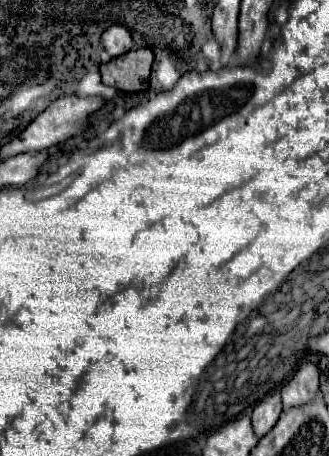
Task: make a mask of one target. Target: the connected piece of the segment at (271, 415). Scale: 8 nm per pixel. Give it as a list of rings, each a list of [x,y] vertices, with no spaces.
[[[279,392],[269,394],[259,406],[255,406],[253,416],[251,416],[251,424],[255,430],[257,438],[263,438],[279,420],[283,408],[281,408],[281,396]]]

